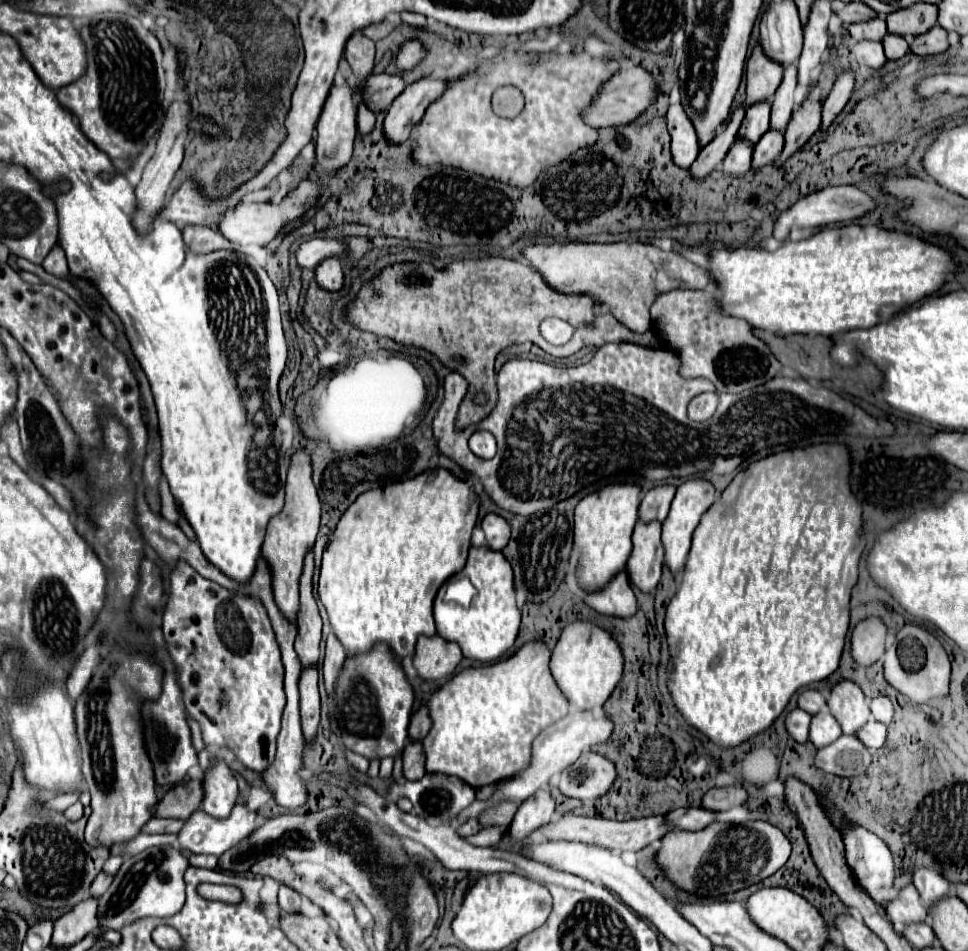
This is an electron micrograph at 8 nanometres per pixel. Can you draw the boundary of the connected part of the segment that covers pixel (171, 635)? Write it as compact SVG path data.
M178 560L168 580L172 584L172 596L168 596L168 606L162 616L162 630L168 656L176 666L184 706L192 718L198 720L208 748L228 746L250 770L262 774L276 756L276 738L286 704L282 688L284 666L266 608L258 598L232 594L220 584L202 578L184 560Z

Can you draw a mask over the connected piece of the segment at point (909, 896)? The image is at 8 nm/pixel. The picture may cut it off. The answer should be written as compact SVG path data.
M908 884L890 904L886 904L886 912L890 920L902 928L910 922L924 922L928 916L928 910L922 906L920 896L912 884Z

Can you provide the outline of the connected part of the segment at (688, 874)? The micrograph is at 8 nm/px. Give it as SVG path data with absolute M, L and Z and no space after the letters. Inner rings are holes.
M712 822L698 832L668 832L660 842L662 848L656 852L654 860L664 876L676 888L696 894L698 898L718 898L758 884L782 868L790 856L788 838L772 824L770 832L764 830L764 838L750 832L744 824Z

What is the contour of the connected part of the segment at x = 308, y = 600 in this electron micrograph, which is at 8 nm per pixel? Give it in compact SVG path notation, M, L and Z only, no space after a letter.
M308 548L308 558L304 562L304 572L300 576L298 636L294 644L304 668L318 664L320 634L322 634L322 618L320 618L320 610L312 594L312 576L314 576L314 550Z

